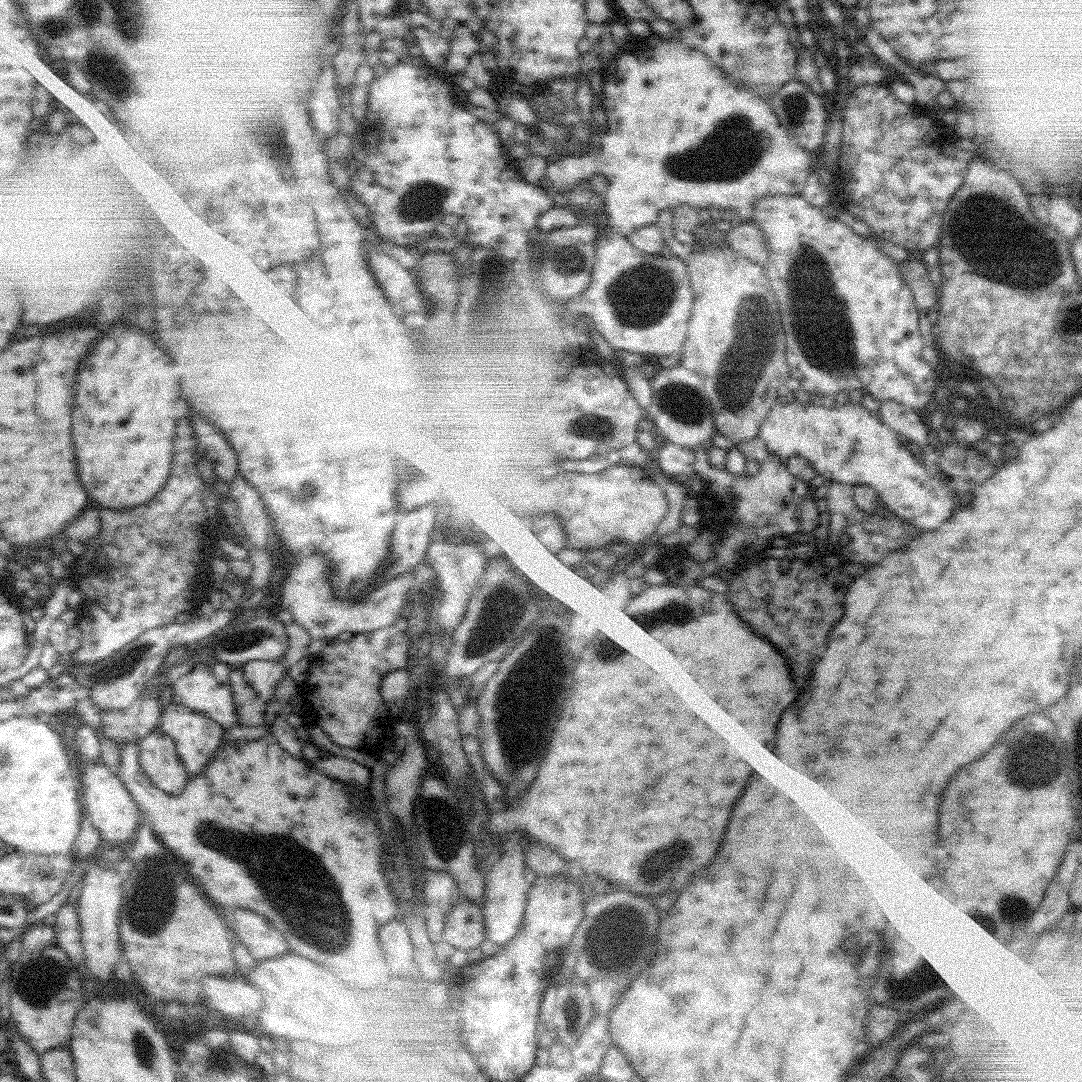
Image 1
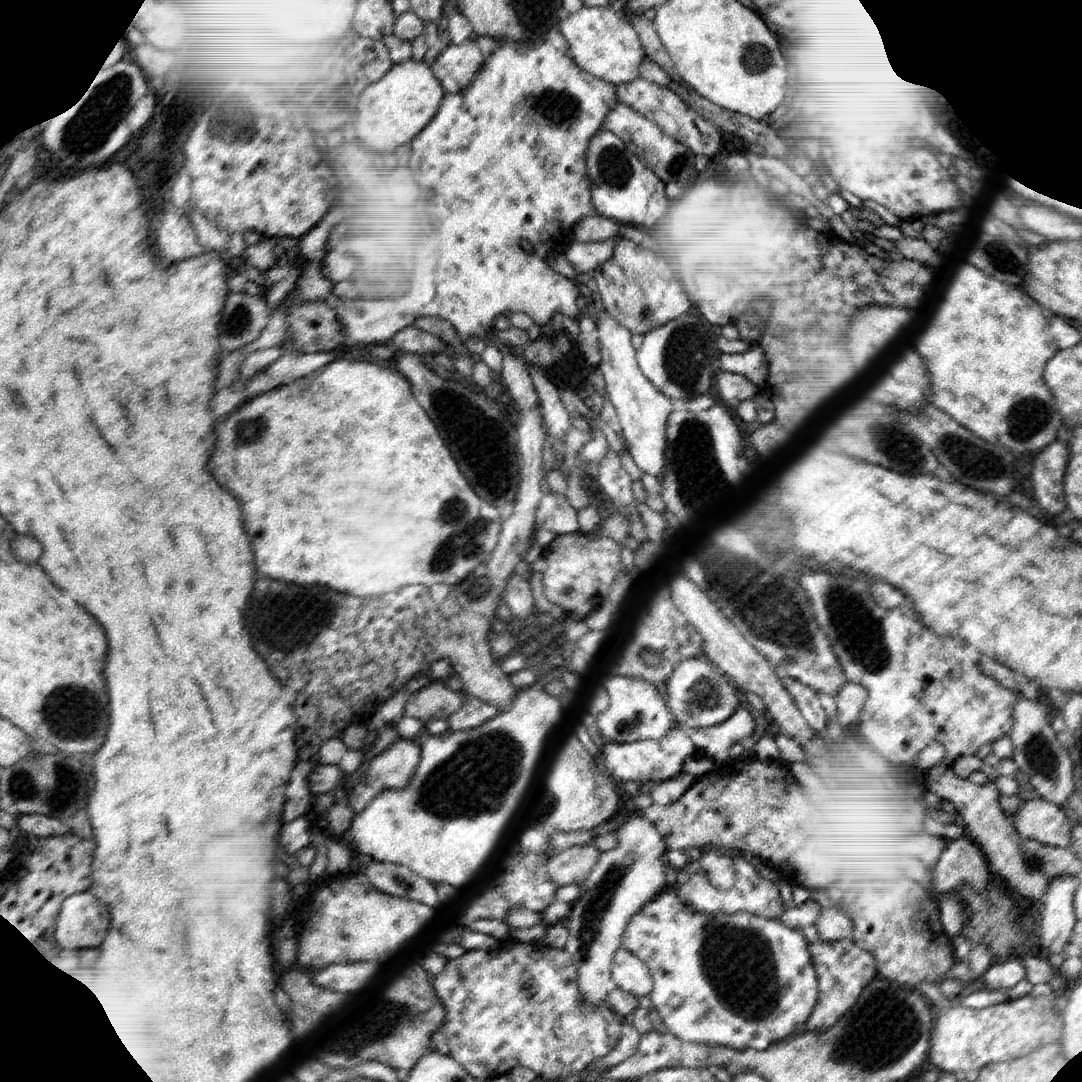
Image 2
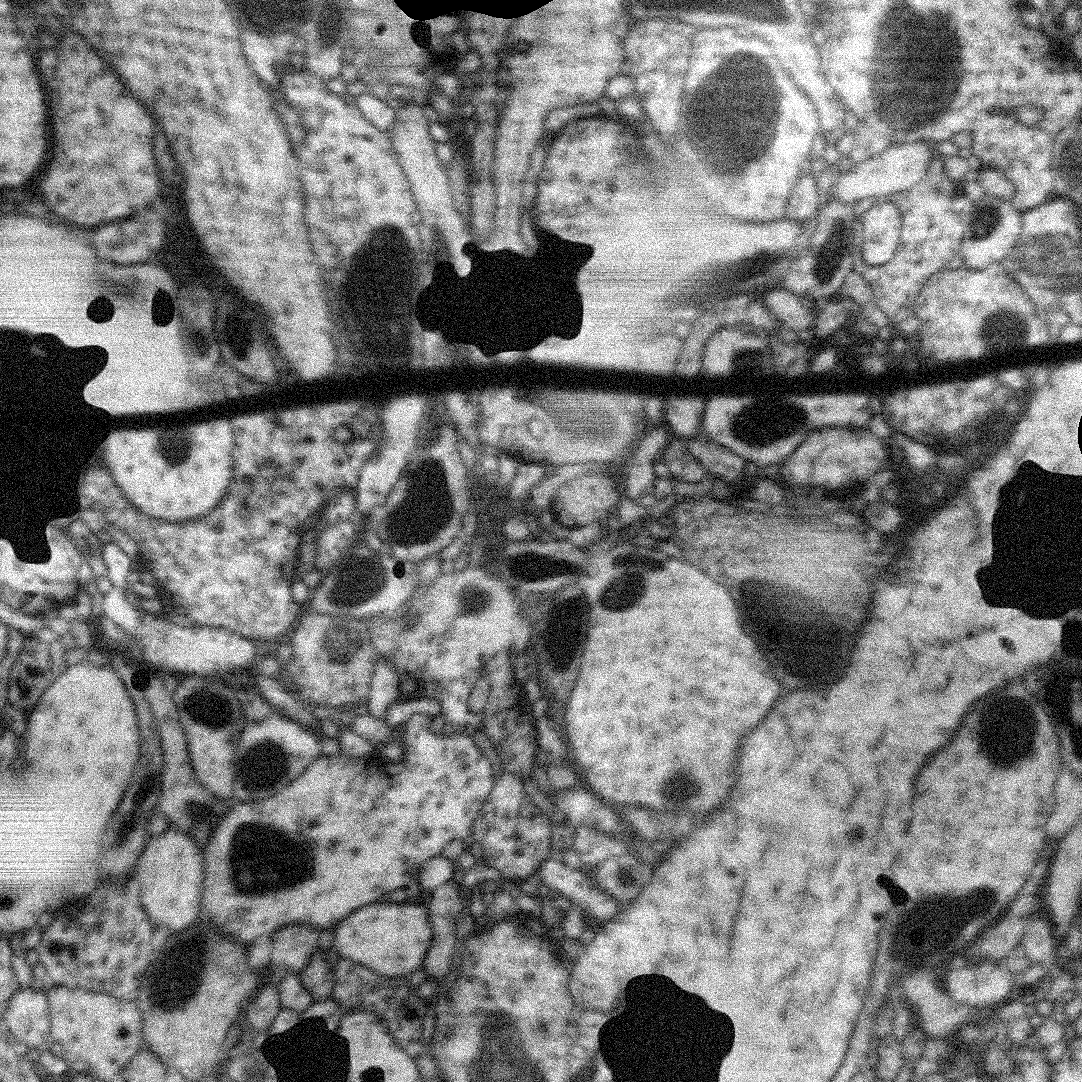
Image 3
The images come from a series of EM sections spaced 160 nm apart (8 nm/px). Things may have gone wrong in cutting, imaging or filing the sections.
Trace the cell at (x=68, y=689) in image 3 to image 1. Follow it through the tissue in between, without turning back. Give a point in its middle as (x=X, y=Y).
(x=28, y=798)

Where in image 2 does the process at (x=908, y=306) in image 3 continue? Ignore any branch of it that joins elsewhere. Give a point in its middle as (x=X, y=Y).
(x=517, y=1005)

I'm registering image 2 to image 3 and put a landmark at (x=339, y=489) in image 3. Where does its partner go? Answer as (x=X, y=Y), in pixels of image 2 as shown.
(x=768, y=430)

